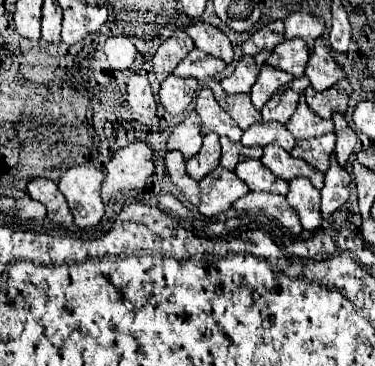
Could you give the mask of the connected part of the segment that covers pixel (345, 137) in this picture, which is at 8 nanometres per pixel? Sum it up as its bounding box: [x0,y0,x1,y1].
[333,113,357,167]

